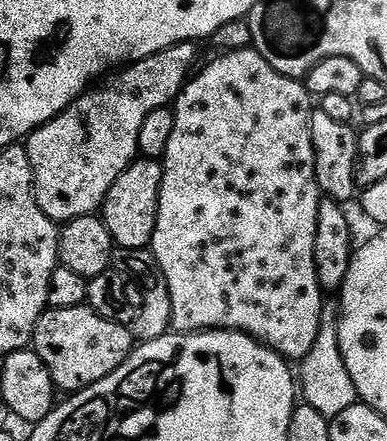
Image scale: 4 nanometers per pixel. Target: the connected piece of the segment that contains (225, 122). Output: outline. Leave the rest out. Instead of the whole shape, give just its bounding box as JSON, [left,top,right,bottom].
[149,48,324,359]

